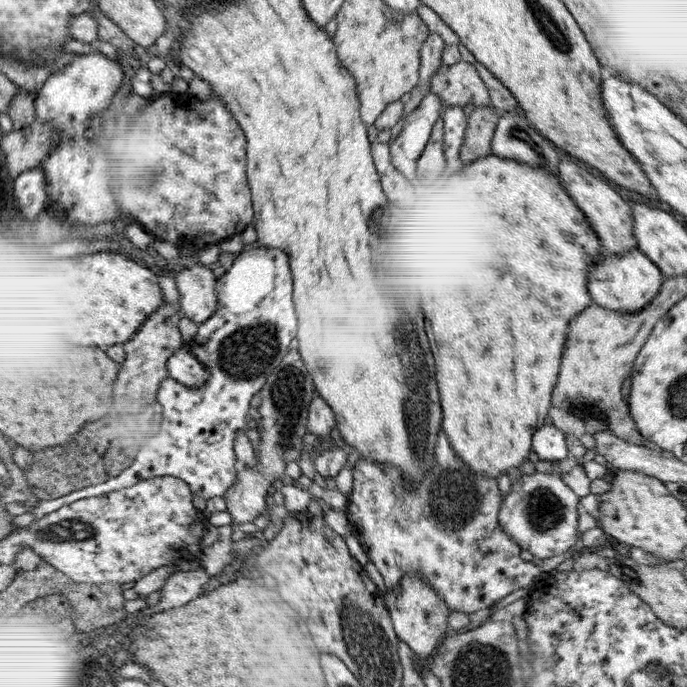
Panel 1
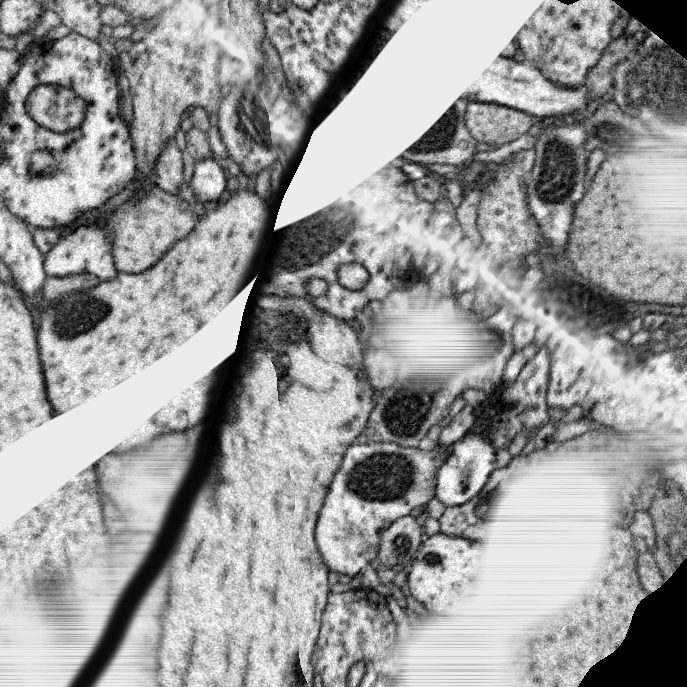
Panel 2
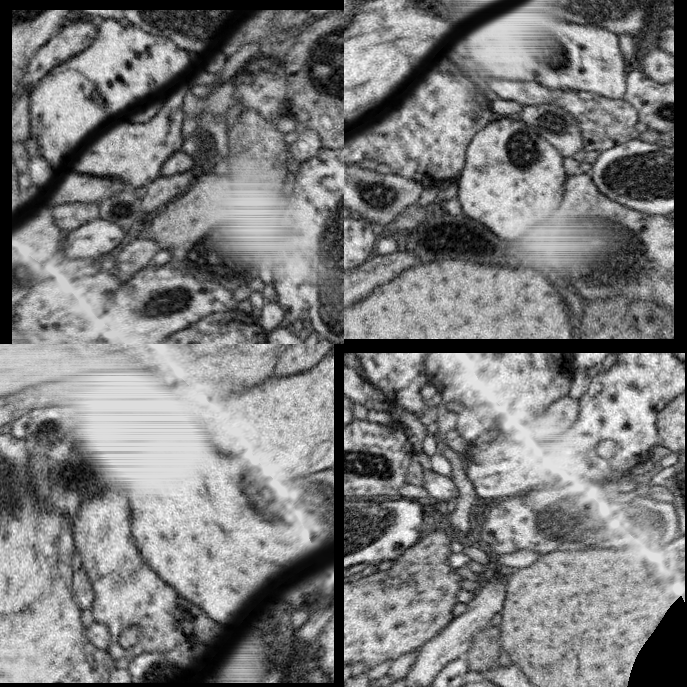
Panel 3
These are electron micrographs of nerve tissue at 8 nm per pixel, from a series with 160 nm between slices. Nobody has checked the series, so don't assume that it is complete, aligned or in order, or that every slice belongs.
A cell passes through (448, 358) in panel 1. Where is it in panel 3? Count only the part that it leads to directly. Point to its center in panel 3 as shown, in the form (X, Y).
(249, 543)

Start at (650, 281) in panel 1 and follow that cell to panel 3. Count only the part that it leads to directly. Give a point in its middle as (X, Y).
(129, 154)

